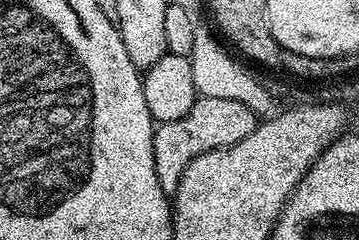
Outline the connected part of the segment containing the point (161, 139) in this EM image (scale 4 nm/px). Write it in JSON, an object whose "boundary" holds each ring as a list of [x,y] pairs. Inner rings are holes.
{"boundary":[[[196,96],[193,107],[189,107],[189,112],[181,115],[181,119],[156,124],[153,135],[153,163],[157,167],[157,179],[161,187],[170,190],[178,185],[185,167],[189,167],[189,163],[193,163],[197,155],[241,143],[245,135],[254,131],[256,124],[256,113],[237,99]]]}

